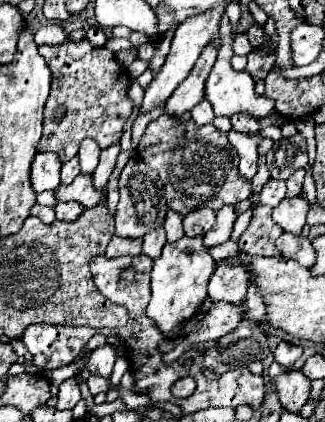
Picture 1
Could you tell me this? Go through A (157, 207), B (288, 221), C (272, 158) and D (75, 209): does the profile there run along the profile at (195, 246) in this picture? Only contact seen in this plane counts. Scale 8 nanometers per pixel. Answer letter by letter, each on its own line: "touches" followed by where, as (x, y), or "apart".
A: apart
B: apart
C: apart
D: apart

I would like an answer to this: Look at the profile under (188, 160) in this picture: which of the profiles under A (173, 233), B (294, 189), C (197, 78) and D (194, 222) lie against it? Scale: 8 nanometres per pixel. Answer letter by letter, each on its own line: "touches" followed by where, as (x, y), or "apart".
A: touches (176, 212)
B: apart
C: touches (171, 115)
D: touches (200, 208)

